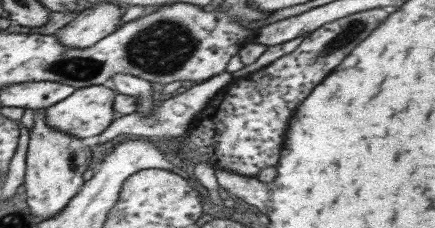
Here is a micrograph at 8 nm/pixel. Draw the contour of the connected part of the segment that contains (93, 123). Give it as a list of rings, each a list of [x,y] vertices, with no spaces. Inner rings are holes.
[[[102,85],[76,89],[72,95],[62,99],[60,103],[44,109],[44,123],[52,127],[54,131],[60,131],[60,133],[66,133],[84,141],[94,135],[100,135],[112,123],[112,113],[114,113],[112,105],[114,105],[114,95],[110,89]]]

